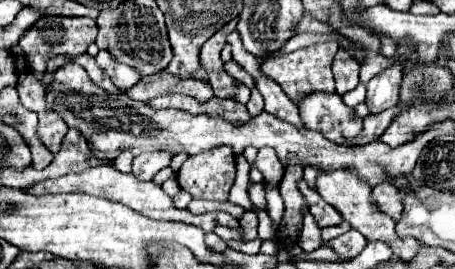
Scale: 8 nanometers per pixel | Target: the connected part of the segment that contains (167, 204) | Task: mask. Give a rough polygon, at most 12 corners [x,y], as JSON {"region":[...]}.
{"region":[[109,165],[41,181],[27,193],[89,193],[151,219],[239,229],[229,213],[177,209],[159,185]]}

